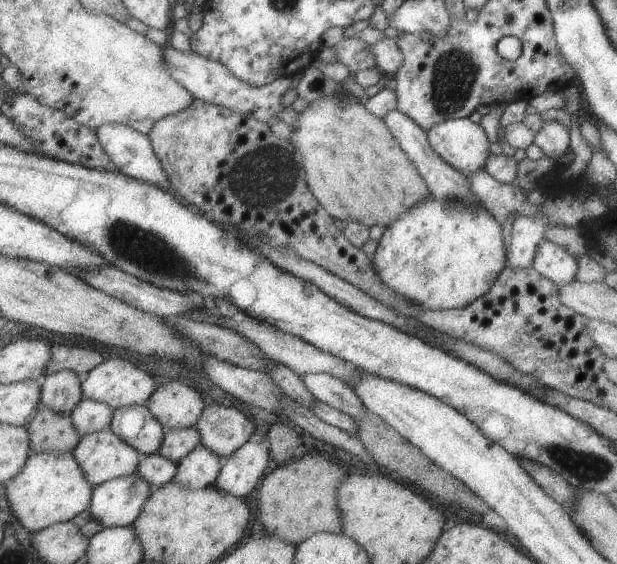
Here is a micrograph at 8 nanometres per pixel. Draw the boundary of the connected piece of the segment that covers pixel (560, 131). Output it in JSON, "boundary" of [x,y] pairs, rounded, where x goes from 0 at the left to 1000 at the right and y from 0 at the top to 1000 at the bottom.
{"boundary":[[[882,215],[878,227],[867,238],[865,254],[887,278],[904,289],[909,277],[925,262],[924,236],[906,216]]]}

